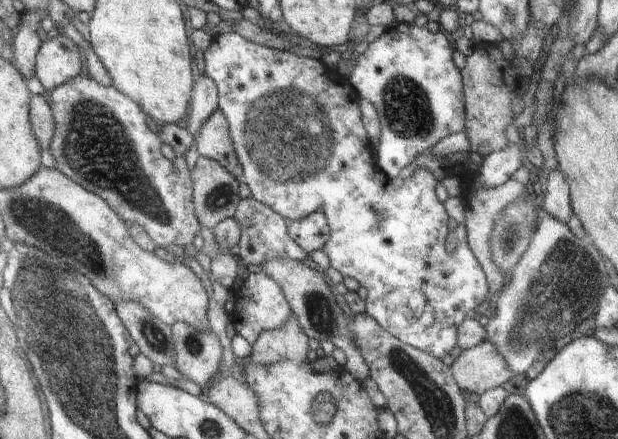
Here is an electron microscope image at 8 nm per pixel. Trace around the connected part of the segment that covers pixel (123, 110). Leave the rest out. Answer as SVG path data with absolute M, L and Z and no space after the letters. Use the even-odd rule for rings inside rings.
M84 69L59 88L51 90L50 106L55 122L55 133L50 143L50 152L55 158L57 169L67 177L73 177L79 185L85 185L91 193L104 198L126 223L139 224L150 235L157 247L187 247L199 233L199 223L193 215L191 203L191 177L185 159L181 156L173 161L161 153L161 137L147 125L145 111L119 93L113 86L99 85Z

